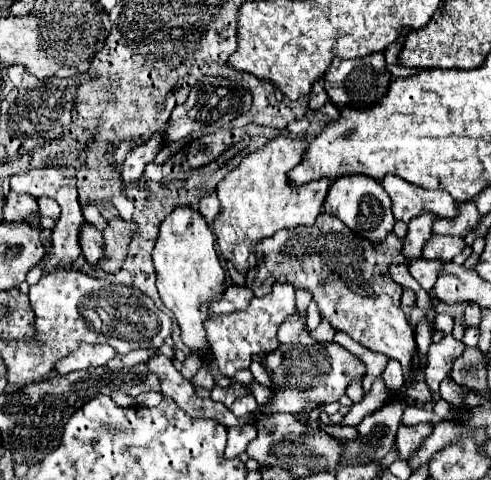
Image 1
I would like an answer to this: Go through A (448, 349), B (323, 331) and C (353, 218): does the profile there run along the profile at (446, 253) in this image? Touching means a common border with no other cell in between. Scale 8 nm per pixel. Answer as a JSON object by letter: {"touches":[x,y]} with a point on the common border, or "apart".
{"A":"apart","B":"apart","C":"apart"}

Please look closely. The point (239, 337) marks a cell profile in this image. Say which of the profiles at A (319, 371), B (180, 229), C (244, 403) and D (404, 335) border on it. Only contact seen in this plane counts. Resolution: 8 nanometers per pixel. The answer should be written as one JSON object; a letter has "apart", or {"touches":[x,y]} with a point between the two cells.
{"A":{"touches":[277,334]},"B":{"touches":[206,333]},"C":"apart","D":{"touches":[287,283]}}

